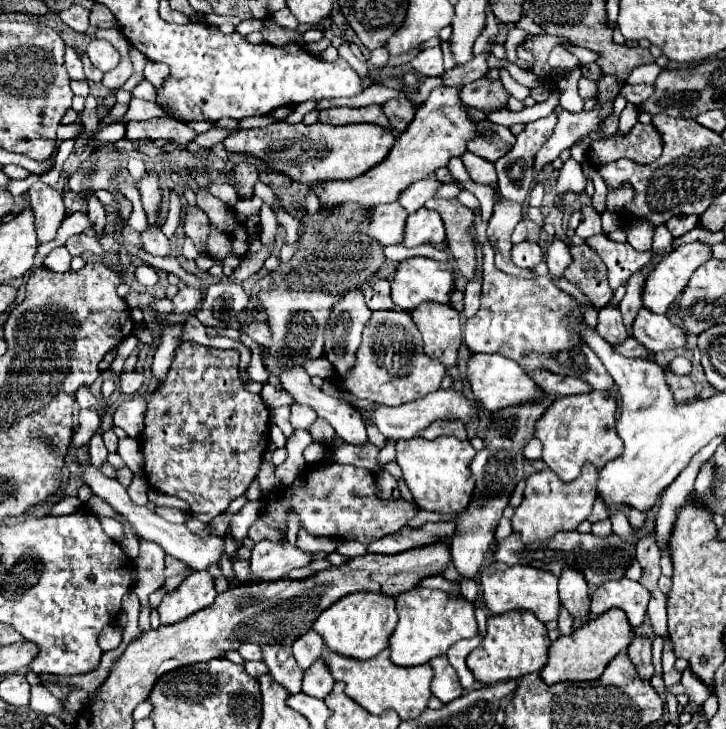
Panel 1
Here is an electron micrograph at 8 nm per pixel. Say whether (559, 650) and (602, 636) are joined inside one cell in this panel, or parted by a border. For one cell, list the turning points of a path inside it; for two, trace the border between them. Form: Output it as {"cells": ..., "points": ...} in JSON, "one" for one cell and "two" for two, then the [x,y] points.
{"cells":"one","points":[[581,651]]}

